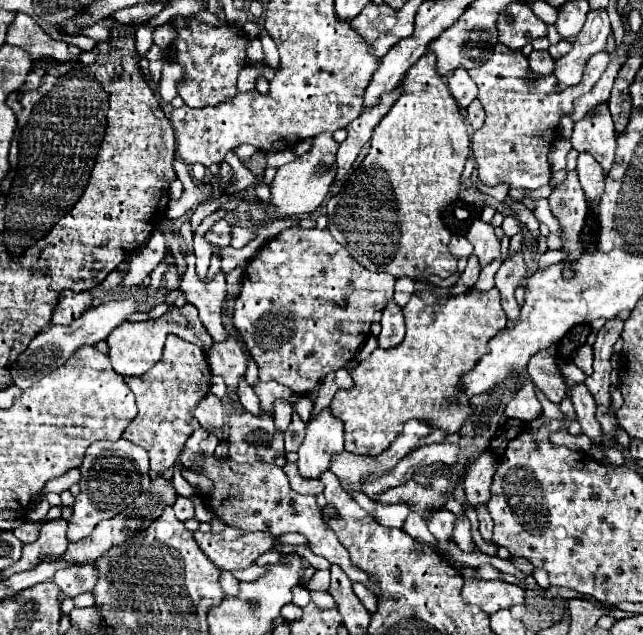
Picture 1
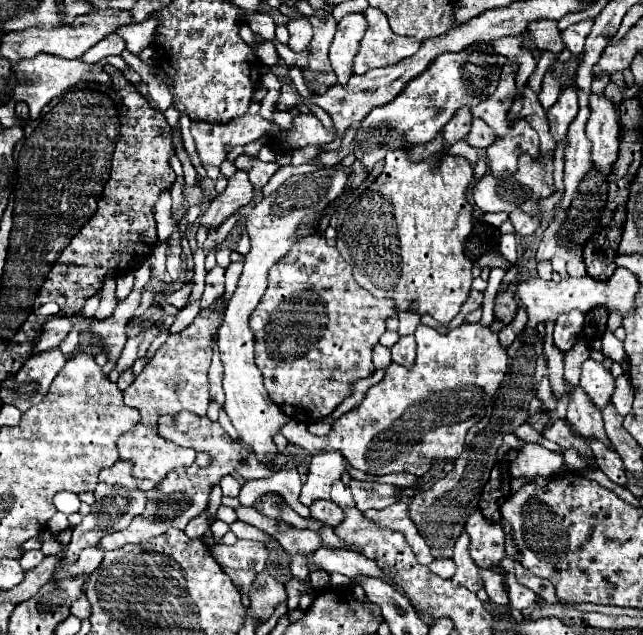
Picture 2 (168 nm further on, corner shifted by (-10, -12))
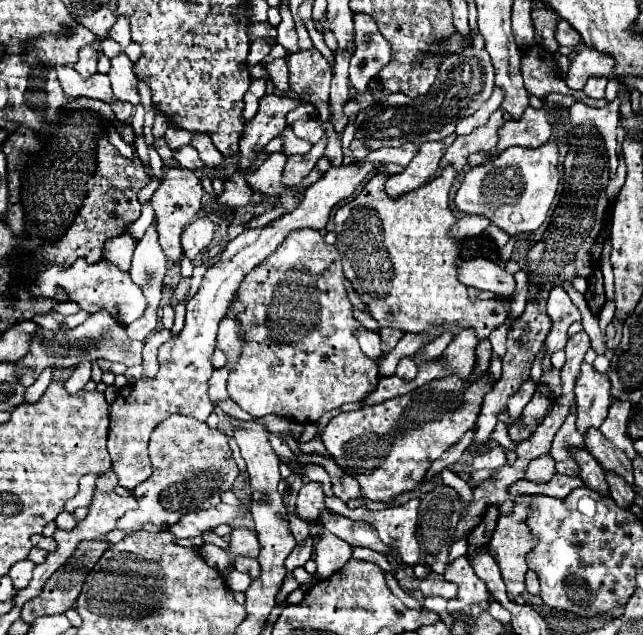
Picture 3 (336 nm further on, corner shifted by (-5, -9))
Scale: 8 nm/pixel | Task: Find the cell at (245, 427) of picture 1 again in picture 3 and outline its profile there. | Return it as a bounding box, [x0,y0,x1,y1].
[116,415,238,531]

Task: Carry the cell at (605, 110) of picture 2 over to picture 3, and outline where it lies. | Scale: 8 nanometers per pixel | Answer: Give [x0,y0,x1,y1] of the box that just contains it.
[584,77,608,99]

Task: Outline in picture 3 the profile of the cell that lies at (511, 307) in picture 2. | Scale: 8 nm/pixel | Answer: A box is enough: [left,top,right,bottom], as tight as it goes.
[334,167,508,339]

